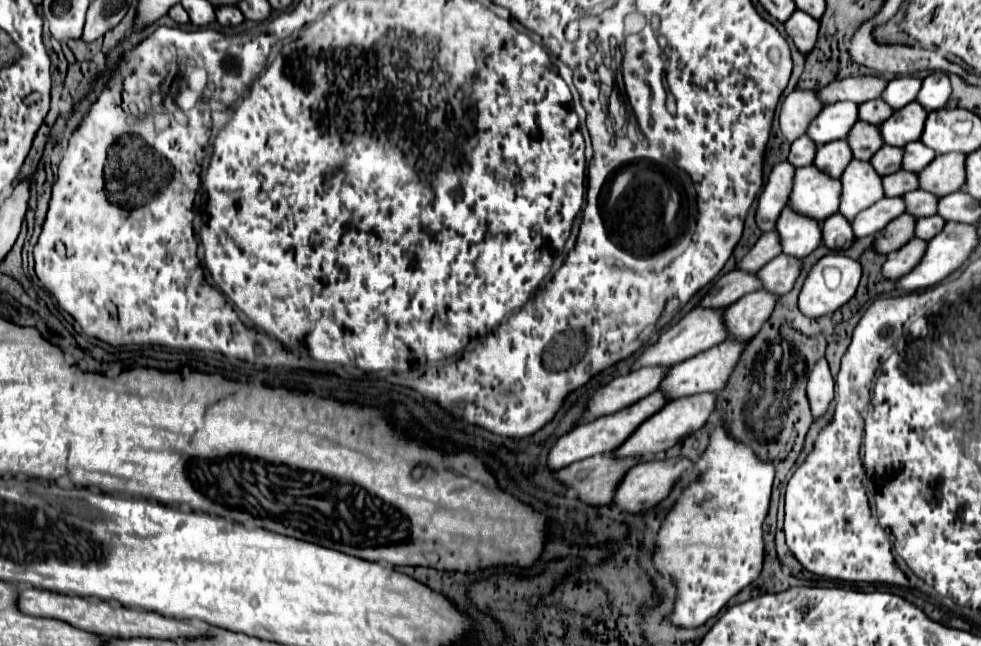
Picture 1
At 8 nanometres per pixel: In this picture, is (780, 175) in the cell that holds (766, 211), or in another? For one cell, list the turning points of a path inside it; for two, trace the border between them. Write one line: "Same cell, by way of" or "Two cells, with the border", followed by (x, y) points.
Same cell, by way of (769, 193)

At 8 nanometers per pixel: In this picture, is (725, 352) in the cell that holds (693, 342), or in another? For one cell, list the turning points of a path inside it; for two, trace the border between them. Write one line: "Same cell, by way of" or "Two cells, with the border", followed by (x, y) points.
Two cells, with the border (668, 369), (726, 340)

